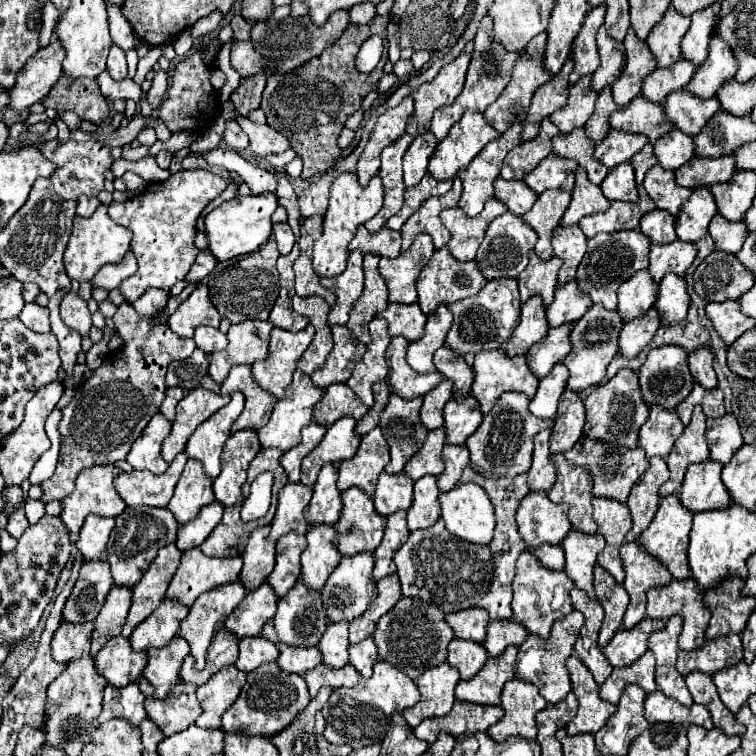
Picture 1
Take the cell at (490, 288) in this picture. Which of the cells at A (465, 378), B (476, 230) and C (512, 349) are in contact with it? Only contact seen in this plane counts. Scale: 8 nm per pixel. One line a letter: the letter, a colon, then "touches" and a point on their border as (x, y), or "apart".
A: touches (459, 354)
B: apart
C: touches (515, 327)

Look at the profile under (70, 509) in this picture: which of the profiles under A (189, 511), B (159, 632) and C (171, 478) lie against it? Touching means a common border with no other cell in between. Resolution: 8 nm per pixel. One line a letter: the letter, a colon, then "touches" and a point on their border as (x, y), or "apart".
A: apart
B: apart
C: touches (117, 491)

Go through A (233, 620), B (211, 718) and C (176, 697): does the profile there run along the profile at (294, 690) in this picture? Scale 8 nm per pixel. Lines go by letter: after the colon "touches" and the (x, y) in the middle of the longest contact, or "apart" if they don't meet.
A: apart
B: touches (233, 701)
C: apart

